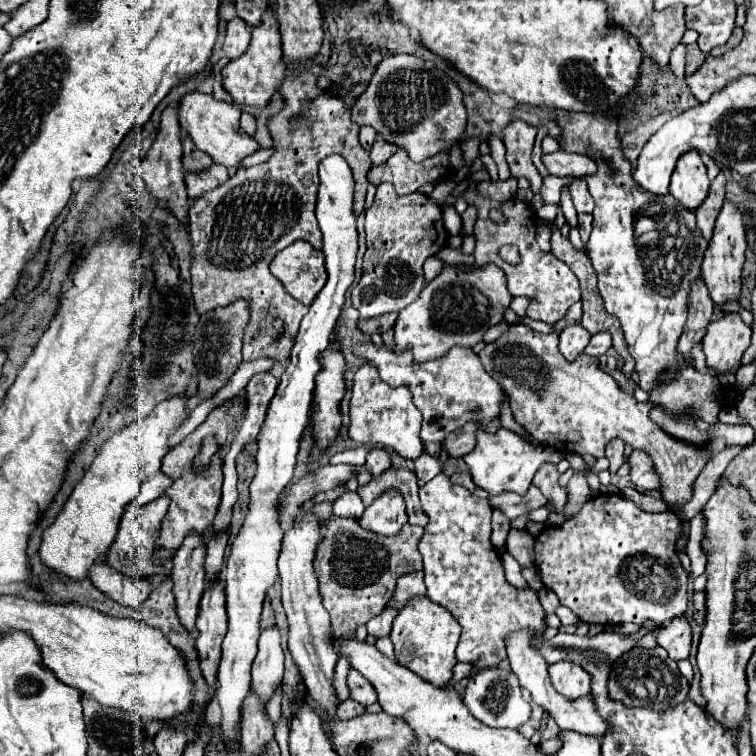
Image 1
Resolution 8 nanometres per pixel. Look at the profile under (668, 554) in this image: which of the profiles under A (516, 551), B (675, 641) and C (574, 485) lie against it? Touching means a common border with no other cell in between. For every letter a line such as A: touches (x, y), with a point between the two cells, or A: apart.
A: touches (533, 551)
B: touches (671, 619)
C: touches (577, 509)

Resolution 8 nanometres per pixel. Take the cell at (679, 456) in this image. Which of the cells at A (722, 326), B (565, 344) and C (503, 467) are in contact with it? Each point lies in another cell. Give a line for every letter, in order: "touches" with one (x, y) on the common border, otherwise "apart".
A: apart
B: touches (562, 354)
C: touches (553, 448)

